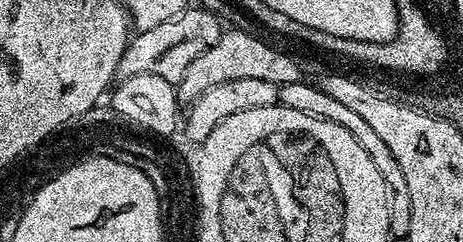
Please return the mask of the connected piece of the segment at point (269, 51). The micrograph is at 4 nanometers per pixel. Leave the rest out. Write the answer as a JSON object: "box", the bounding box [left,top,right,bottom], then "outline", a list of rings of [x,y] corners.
{"box":[177,28,301,102],"outline":[[[235,28],[232,32],[231,29],[223,31],[217,42],[205,50],[205,54],[197,54],[197,58],[193,58],[189,70],[185,70],[185,78],[181,78],[177,86],[177,95],[180,101],[190,102],[201,98],[201,94],[221,82],[233,82],[233,78],[262,78],[264,82],[281,85],[297,82],[301,79],[301,72],[298,62],[289,53],[266,44],[261,37],[251,32]]]}

